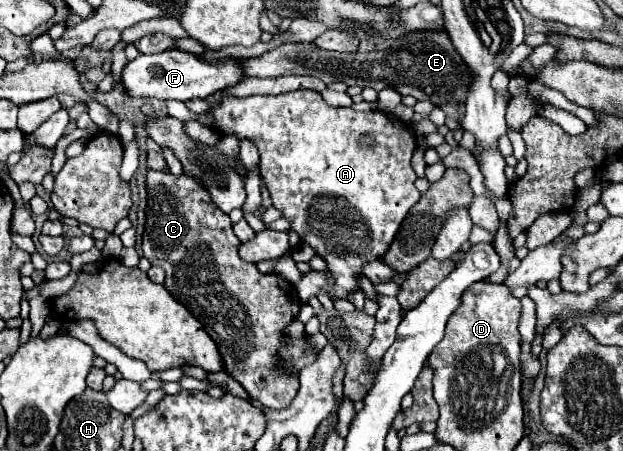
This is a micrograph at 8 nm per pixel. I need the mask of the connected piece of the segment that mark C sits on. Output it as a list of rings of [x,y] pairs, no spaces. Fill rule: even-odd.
[[[169,170],[147,172],[147,224],[143,234],[143,256],[151,264],[161,266],[167,272],[165,288],[173,294],[177,302],[191,310],[191,314],[201,320],[205,332],[213,338],[219,348],[223,370],[237,380],[245,392],[267,408],[283,410],[291,404],[299,390],[299,380],[295,370],[285,368],[279,350],[283,346],[285,328],[297,318],[301,300],[297,298],[295,286],[279,274],[261,274],[255,264],[243,262],[237,254],[239,240],[233,234],[231,220],[225,212],[217,210],[211,202],[209,192],[191,176],[173,176]]]

